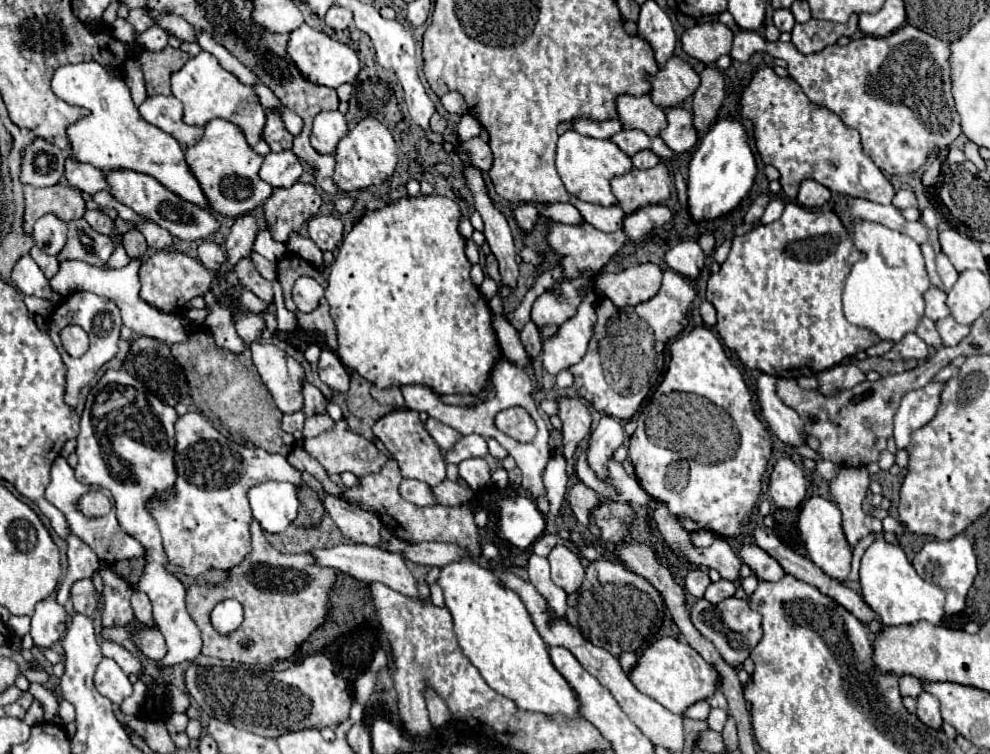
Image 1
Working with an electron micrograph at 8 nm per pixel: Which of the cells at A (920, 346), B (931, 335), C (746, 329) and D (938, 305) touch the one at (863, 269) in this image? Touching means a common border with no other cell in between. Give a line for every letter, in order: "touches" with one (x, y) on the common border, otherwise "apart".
A: touches (903, 336)
B: touches (918, 323)
C: touches (843, 288)
D: touches (923, 300)

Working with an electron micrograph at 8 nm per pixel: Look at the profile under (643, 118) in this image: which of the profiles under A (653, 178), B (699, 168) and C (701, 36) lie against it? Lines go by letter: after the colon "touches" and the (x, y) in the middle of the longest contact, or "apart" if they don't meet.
A: apart
B: apart
C: apart

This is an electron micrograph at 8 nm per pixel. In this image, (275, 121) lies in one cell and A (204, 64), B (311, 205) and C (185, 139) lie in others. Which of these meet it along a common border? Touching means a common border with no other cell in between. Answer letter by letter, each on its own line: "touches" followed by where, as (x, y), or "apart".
A: touches (264, 123)
B: apart
C: apart

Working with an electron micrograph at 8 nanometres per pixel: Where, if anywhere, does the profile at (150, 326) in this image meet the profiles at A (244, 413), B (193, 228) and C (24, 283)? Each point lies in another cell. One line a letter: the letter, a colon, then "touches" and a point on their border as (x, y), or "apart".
A: touches (183, 340)
B: apart
C: touches (54, 290)

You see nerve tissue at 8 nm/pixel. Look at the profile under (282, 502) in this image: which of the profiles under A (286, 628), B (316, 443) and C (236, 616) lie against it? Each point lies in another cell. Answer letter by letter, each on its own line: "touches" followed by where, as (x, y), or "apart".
A: touches (259, 523)
B: apart
C: apart

